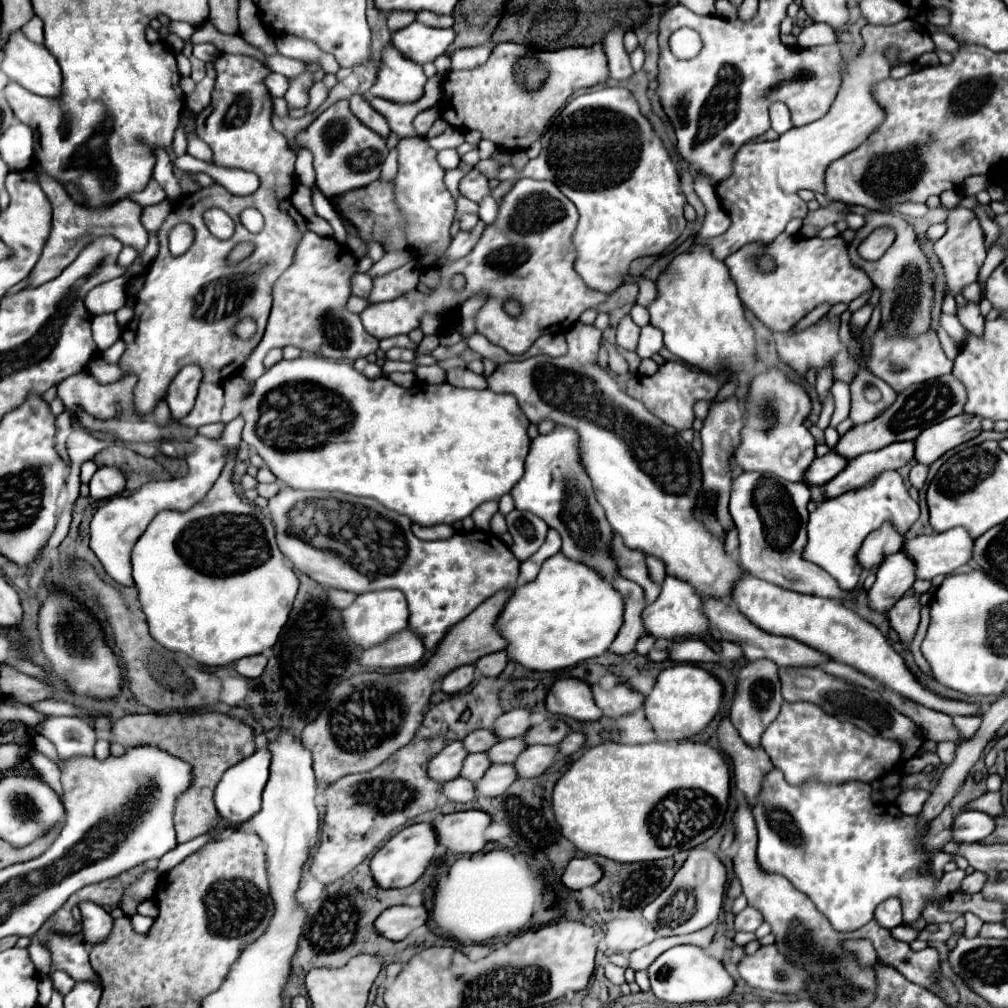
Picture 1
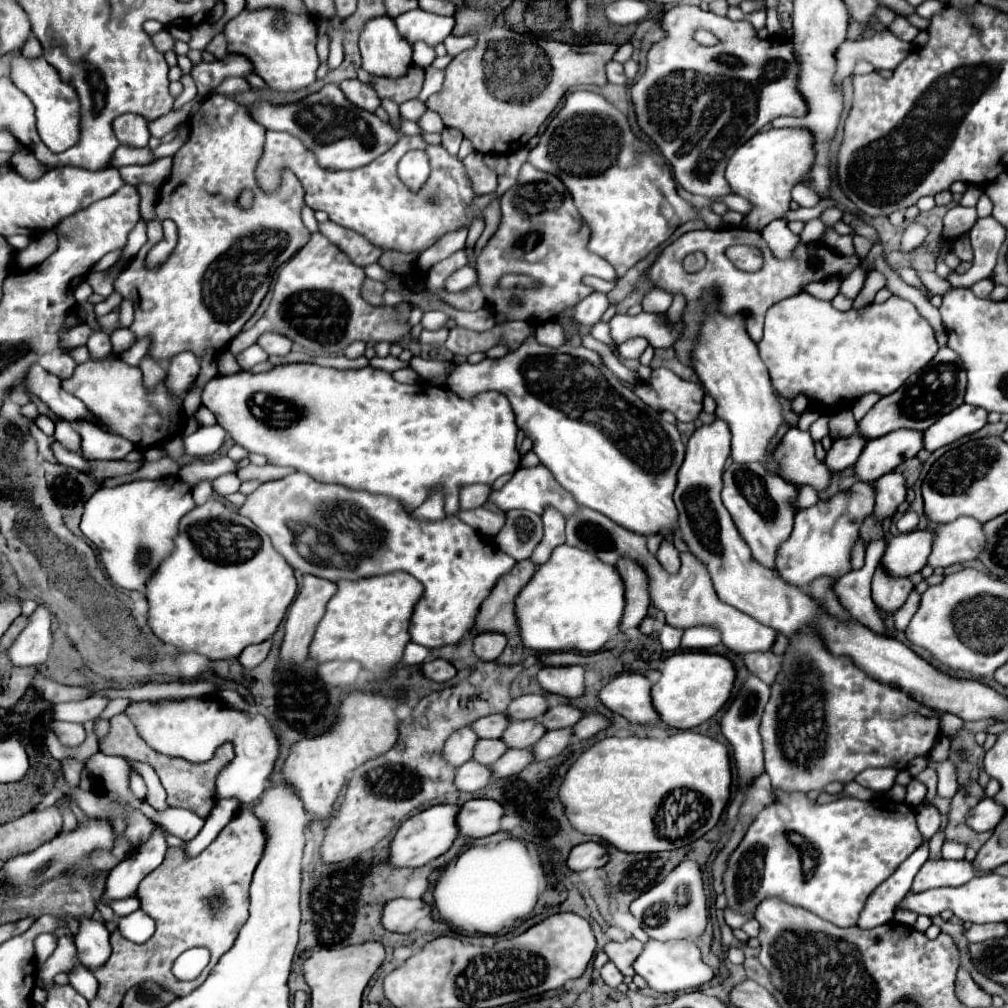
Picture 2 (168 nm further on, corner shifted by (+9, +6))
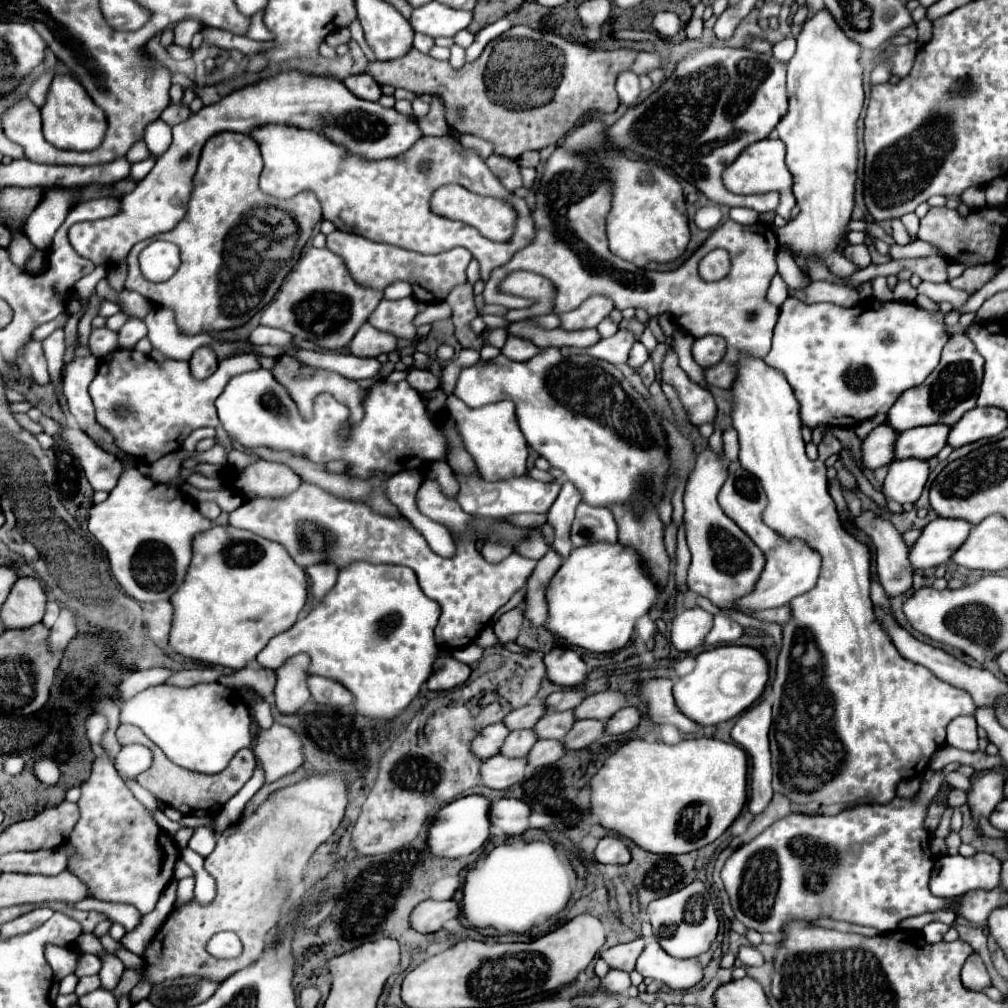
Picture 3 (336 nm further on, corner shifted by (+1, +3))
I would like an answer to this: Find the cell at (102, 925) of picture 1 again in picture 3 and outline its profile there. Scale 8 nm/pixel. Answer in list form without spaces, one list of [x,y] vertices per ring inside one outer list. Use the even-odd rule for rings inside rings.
[[[106,953],[102,959],[102,969],[100,969],[100,979],[102,979],[102,989],[106,991],[114,991],[114,985],[118,985],[124,969],[122,969],[122,961],[116,959],[116,955]]]

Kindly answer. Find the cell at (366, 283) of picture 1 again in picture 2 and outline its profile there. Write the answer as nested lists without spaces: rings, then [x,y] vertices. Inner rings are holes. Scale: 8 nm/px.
[[[366,278],[366,280],[362,282],[360,294],[362,294],[362,298],[364,298],[368,304],[380,306],[380,296],[382,296],[382,292],[384,292],[384,284],[382,284],[382,282],[372,280],[372,278]]]

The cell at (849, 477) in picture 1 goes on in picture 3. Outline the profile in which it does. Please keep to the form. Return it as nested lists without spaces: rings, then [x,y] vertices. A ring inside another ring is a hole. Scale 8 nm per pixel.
[[[924,425],[900,433],[896,439],[896,459],[936,457],[938,451],[946,445],[950,429],[950,425]]]

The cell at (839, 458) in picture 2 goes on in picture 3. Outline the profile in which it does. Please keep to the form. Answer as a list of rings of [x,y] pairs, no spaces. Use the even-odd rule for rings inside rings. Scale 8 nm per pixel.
[[[878,425],[864,441],[862,441],[862,455],[864,465],[868,469],[878,469],[882,465],[890,465],[894,457],[894,441],[898,437],[898,431],[890,425]]]

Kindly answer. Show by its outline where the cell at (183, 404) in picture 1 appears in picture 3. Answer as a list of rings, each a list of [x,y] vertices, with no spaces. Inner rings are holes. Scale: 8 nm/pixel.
[[[200,347],[194,351],[190,359],[190,369],[196,379],[210,377],[216,371],[216,367],[218,367],[218,357],[212,347]]]

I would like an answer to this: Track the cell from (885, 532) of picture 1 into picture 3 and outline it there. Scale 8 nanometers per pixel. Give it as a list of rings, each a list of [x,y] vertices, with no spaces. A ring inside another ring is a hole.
[[[902,459],[890,463],[888,477],[884,481],[884,491],[890,499],[898,501],[900,505],[908,501],[918,501],[922,489],[928,481],[930,467],[926,459]]]

